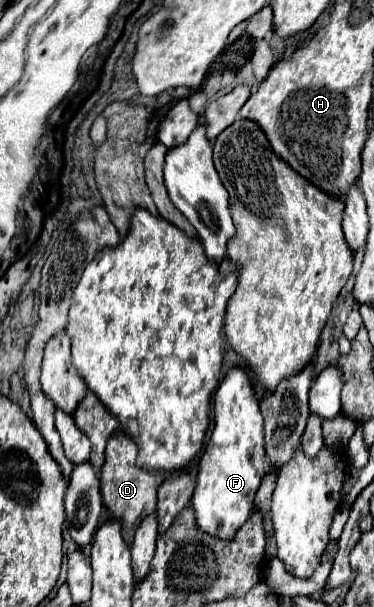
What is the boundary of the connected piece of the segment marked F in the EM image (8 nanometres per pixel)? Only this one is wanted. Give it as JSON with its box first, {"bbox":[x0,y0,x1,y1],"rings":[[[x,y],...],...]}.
{"bbox":[192,367,268,539],"rings":[[[236,367],[220,383],[214,395],[214,429],[200,459],[192,509],[200,531],[218,539],[234,539],[236,531],[254,511],[254,495],[268,471],[260,405],[248,375]]]}

